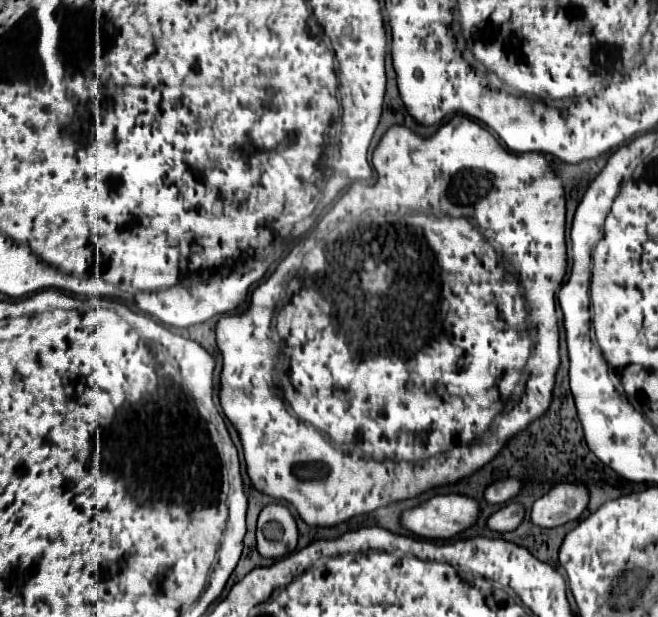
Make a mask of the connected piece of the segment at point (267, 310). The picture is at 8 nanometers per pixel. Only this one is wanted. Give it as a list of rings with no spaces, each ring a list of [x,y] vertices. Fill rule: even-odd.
[[[454,114],[446,124],[442,124],[430,136],[420,136],[402,124],[390,126],[380,138],[372,154],[371,165],[374,168],[374,174],[369,181],[370,185],[367,185],[369,184],[367,180],[352,183],[348,190],[344,190],[344,193],[339,196],[331,209],[324,210],[326,212],[321,220],[328,220],[328,234],[320,237],[321,241],[319,238],[318,244],[315,244],[315,239],[313,239],[314,244],[305,241],[303,245],[295,245],[278,264],[278,268],[272,272],[272,276],[252,290],[250,304],[244,310],[244,314],[222,316],[216,324],[216,344],[218,344],[218,350],[222,352],[220,406],[240,436],[248,478],[258,492],[292,504],[298,516],[308,526],[330,528],[354,516],[374,512],[376,508],[382,508],[394,502],[416,498],[436,486],[454,484],[460,478],[470,476],[472,472],[488,464],[512,436],[526,430],[536,420],[536,416],[540,416],[549,407],[554,382],[556,382],[556,372],[560,366],[560,324],[554,306],[556,306],[555,294],[560,289],[567,270],[568,256],[566,256],[566,234],[564,234],[566,198],[564,198],[564,186],[554,174],[548,158],[540,152],[512,154],[504,150],[498,144],[498,140],[480,124],[476,124],[468,116]],[[408,210],[424,210],[424,212],[390,214],[390,212],[408,212]],[[428,212],[442,212],[446,216],[428,214]],[[480,228],[482,232],[486,232],[486,236],[494,236],[494,238],[486,238],[480,232]],[[504,260],[508,260],[518,274],[514,274],[514,270],[508,268]],[[298,266],[300,270],[296,270],[298,272],[296,280],[300,282],[300,288],[290,298],[290,302],[282,308],[282,318],[276,322],[276,330],[282,340],[282,348],[280,348],[282,356],[280,356],[278,346],[270,340],[270,324],[272,324],[275,307],[279,306],[284,297],[286,286],[284,276],[291,274],[292,268],[298,268]],[[370,270],[380,270],[380,282],[394,282],[394,284],[360,284],[360,272],[370,272]],[[526,322],[537,330],[537,343],[533,350]],[[522,372],[527,375],[524,395],[514,404],[512,400],[514,400],[516,386],[522,378]]]

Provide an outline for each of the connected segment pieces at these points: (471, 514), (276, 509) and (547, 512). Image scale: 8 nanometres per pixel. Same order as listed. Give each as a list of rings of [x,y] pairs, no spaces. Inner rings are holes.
[[[448,494],[434,496],[428,502],[406,510],[402,514],[402,524],[410,532],[438,540],[452,538],[476,524],[480,516],[480,502],[470,496]]]
[[[282,504],[266,506],[258,516],[256,550],[264,558],[282,558],[296,548],[298,528],[290,510]]]
[[[558,482],[532,506],[532,522],[542,528],[556,528],[566,524],[570,518],[576,520],[586,510],[590,492],[586,484]],[[572,508],[572,516],[570,516]]]

